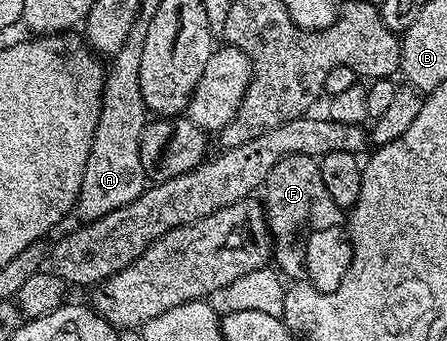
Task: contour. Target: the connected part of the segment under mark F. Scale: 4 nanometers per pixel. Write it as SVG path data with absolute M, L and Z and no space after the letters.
M317 157L282 158L282 162L270 170L263 196L264 204L268 207L268 228L272 231L270 244L274 249L275 267L289 281L307 282L314 284L320 292L333 292L338 276L327 272L324 267L328 259L336 260L340 256L340 232L336 227L339 224L341 227L342 209L334 202L334 198L330 198L326 182L322 182L322 170Z

